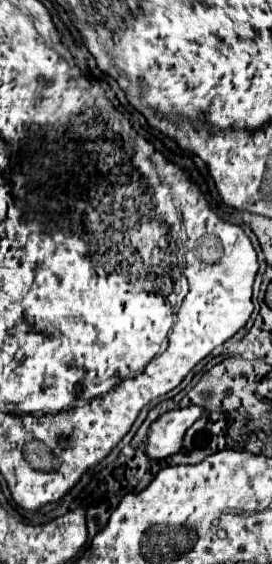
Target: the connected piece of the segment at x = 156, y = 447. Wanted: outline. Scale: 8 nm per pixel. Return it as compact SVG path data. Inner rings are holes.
M190 405L184 409L174 409L164 415L160 415L152 425L148 433L146 443L146 455L150 459L164 459L180 451L182 437L186 435L186 429L202 417L204 409Z

